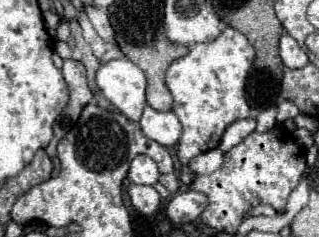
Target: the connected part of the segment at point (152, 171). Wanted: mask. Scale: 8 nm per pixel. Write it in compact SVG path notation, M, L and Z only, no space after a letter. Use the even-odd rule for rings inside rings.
M136 156L130 164L128 178L132 184L150 184L154 186L158 182L158 166L150 156Z

